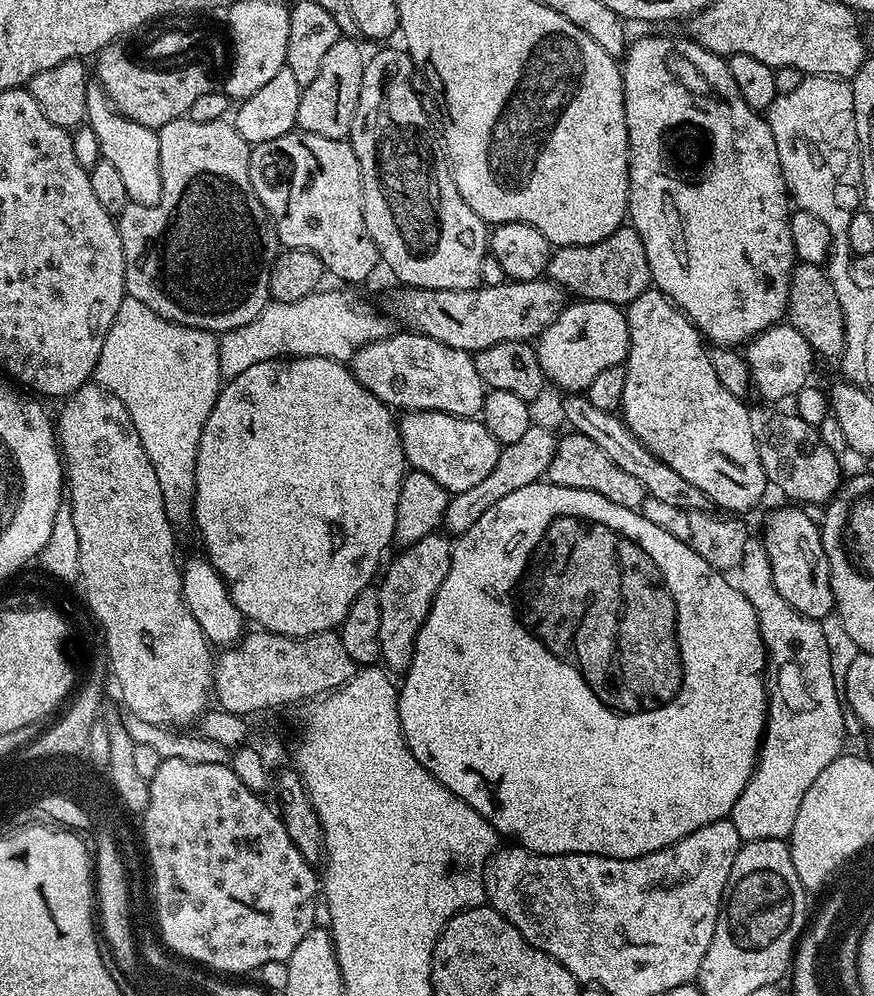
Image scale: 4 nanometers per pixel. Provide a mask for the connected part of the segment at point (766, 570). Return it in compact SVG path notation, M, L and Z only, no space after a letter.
M750 538L742 554L738 569L738 587L740 592L754 606L758 618L758 630L766 653L766 687L768 689L768 722L764 725L764 739L760 741L760 750L756 753L756 768L746 790L738 794L730 817L734 830L738 830L741 841L784 840L791 837L794 830L794 818L798 818L798 806L814 778L834 762L844 751L844 716L846 708L842 703L842 692L838 687L838 676L832 673L832 652L828 649L828 640L824 637L821 621L803 616L774 586L774 570L770 570L770 558L764 549L764 541Z

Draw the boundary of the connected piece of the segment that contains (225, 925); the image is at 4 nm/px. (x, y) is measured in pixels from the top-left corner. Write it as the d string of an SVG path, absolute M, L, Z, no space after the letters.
M184 758L161 760L154 778L148 781L148 804L142 815L144 836L142 832L142 848L146 853L147 867L150 869L150 892L156 895L154 906L154 924L158 929L159 939L169 953L193 960L196 964L205 964L216 972L252 972L255 973L266 962L287 962L290 954L294 954L294 946L306 938L312 928L317 927L316 904L318 908L318 872L308 863L302 854L298 854L298 846L290 842L290 834L286 834L286 826L280 819L277 809L264 801L261 793L247 788L238 779L238 774L228 764L211 764L210 762L186 762Z

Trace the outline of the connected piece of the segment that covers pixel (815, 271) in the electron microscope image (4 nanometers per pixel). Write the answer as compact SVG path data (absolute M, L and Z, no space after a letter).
M797 263L792 270L792 277L788 285L790 286L790 294L788 295L788 310L786 313L787 323L792 324L794 330L798 330L798 334L802 334L802 338L806 338L806 342L810 342L810 346L817 357L843 357L844 347L846 346L844 311L842 310L842 302L838 302L838 294L830 282L827 271L819 264Z

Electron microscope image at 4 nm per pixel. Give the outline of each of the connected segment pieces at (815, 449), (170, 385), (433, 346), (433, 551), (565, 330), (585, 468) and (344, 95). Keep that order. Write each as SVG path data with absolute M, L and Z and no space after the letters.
M788 414L781 420L776 420L768 428L768 433L759 437L760 457L762 458L762 470L766 474L769 485L773 489L777 488L784 496L789 496L789 501L801 500L801 505L820 504L827 505L828 501L836 495L842 483L842 475L840 476L840 459L837 453L832 452L827 445L821 443L820 429L810 426L810 422L802 422L802 418L798 418L794 414Z
M125 295L122 306L118 306L118 314L110 326L110 334L106 334L106 342L102 342L102 354L98 354L98 366L94 373L95 383L102 385L110 394L114 394L126 406L130 414L130 422L134 422L134 430L138 430L138 438L142 438L142 450L146 450L146 458L150 458L150 466L154 466L154 474L158 474L158 486L162 486L162 502L166 506L166 518L172 523L173 529L181 530L193 523L196 507L196 459L198 458L198 442L204 436L206 418L214 410L214 402L220 396L222 377L218 366L218 346L220 345L217 333L198 330L190 326L182 326L154 314L150 306L142 306L138 298Z
M400 330L400 333L389 334L383 340L375 340L366 346L359 348L355 354L352 355L350 361L350 376L355 380L359 387L363 388L367 395L375 398L379 403L388 405L389 409L403 410L404 412L441 412L442 414L450 414L451 416L467 416L469 418L476 418L483 413L484 410L484 397L486 389L482 378L478 378L478 370L474 370L474 362L472 361L473 353L463 352L462 350L454 350L450 346L446 346L442 342L434 342L434 338L424 336L422 333L415 330Z
M444 534L424 536L418 542L400 550L400 553L393 558L392 565L389 568L387 565L383 569L384 581L378 584L380 593L378 642L380 660L385 669L393 673L397 672L396 674L408 671L414 654L414 642L418 638L418 630L430 610L438 586L442 586L442 578L446 578L450 570L452 545L453 541Z
M581 299L572 303L560 311L550 326L540 331L534 347L544 371L544 379L549 385L557 384L564 394L584 394L590 382L594 382L602 370L627 361L628 318L619 304Z
M569 431L568 436L560 436L556 442L556 452L546 473L547 483L566 486L574 490L590 490L594 494L602 494L602 498L610 498L610 502L618 506L640 509L644 505L645 490L638 478L626 474L626 470L614 466L610 458L606 458L606 450L581 432Z
M342 38L334 42L334 46L330 46L330 50L322 58L322 70L318 70L318 78L303 85L296 119L296 128L299 131L322 134L322 138L335 140L343 140L351 133L366 63L366 52L356 43L352 38Z

